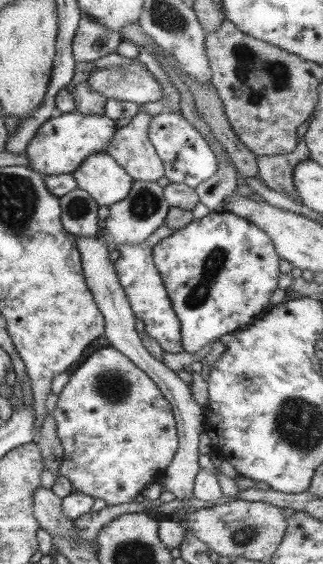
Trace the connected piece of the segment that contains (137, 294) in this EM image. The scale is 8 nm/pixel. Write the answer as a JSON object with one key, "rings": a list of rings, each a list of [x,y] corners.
{"rings":[[[163,224],[155,228],[141,244],[120,246],[117,249],[120,256],[111,266],[115,270],[115,275],[124,291],[125,297],[127,297],[134,318],[141,320],[143,325],[145,325],[144,331],[149,337],[155,339],[155,342],[159,344],[163,352],[177,354],[177,352],[183,350],[183,346],[181,346],[180,323],[172,310],[171,302],[169,297],[167,297],[157,268],[153,265],[152,260],[153,246],[167,238],[173,231],[172,228],[167,228]]]}

